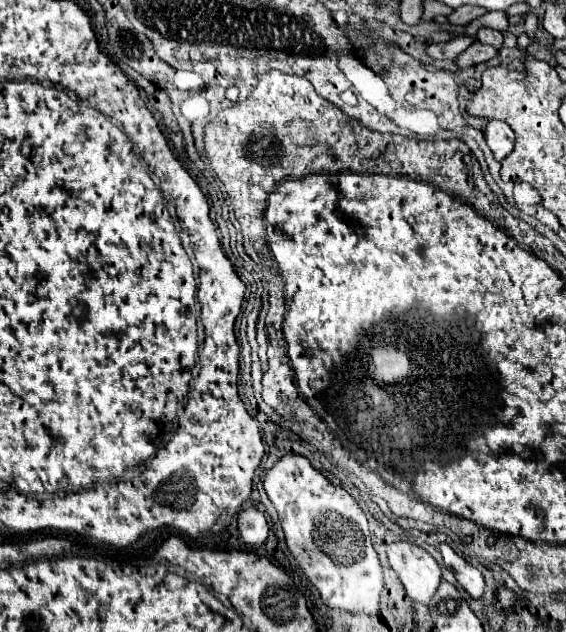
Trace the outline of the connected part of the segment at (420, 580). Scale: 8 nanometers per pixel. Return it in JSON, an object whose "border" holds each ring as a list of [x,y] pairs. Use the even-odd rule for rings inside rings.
{"border":[[[409,541],[391,543],[387,547],[387,559],[405,585],[407,595],[413,601],[427,605],[441,581],[441,569],[435,559],[425,549]]]}

